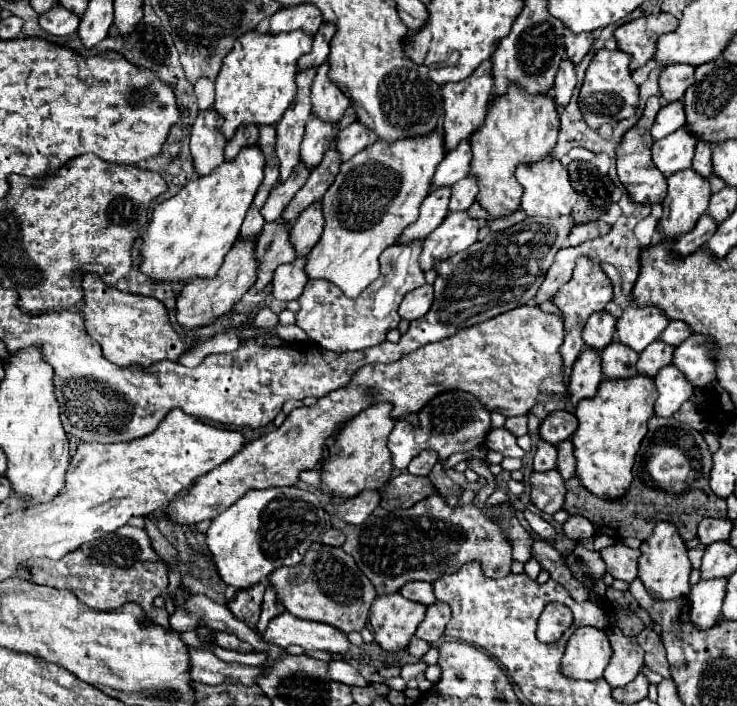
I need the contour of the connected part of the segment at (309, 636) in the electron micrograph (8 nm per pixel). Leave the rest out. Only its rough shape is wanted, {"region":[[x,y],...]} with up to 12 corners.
{"region":[[287,611],[267,625],[263,641],[306,652],[347,653],[349,637],[333,625]]}

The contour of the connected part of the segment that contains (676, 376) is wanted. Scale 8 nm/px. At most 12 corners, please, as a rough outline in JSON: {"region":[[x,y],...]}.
{"region":[[665,365],[655,375],[655,415],[671,417],[695,387]]}

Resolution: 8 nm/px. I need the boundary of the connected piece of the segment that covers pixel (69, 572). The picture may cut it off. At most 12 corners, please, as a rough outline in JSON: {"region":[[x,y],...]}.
{"region":[[125,525],[59,561],[33,559],[31,581],[93,609],[153,605],[167,567],[145,529]]}

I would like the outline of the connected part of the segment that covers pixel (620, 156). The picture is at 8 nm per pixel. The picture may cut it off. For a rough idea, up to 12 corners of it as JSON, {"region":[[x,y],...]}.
{"region":[[661,99],[623,135],[617,175],[635,203],[661,203],[667,179],[651,159]]}

